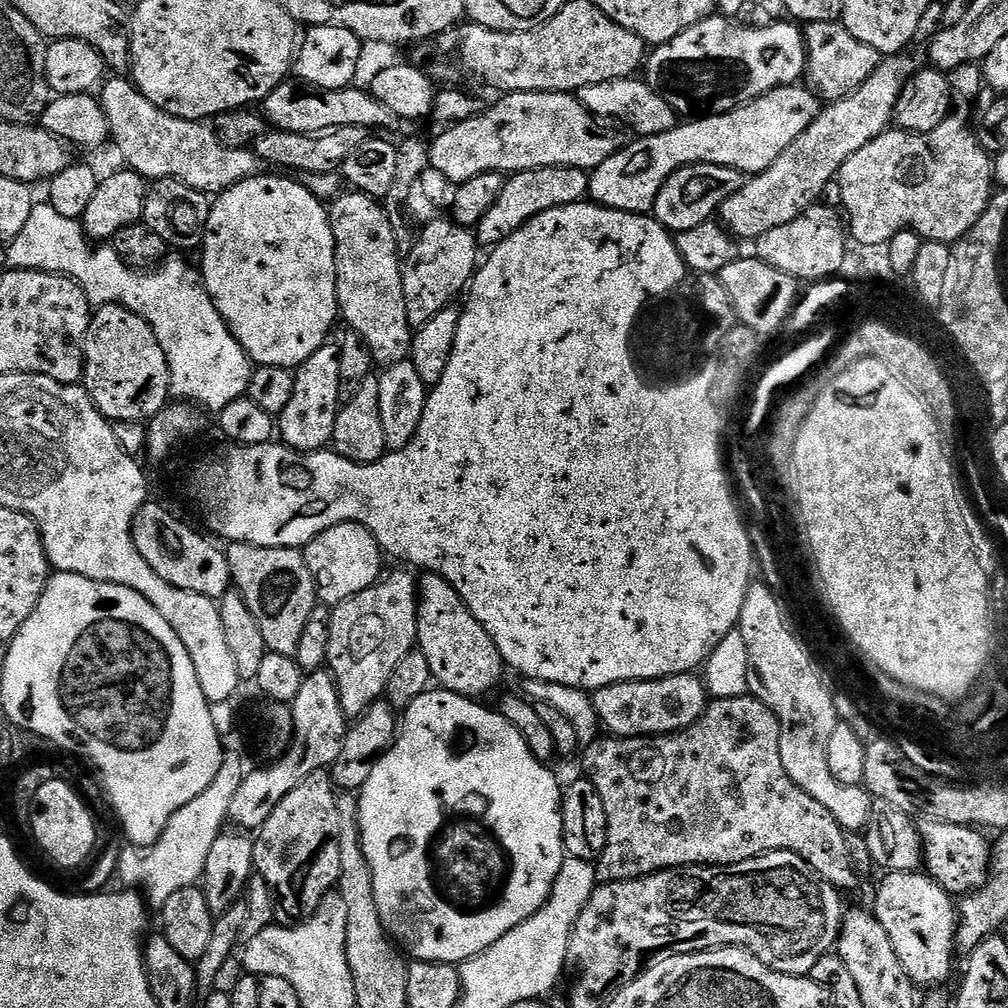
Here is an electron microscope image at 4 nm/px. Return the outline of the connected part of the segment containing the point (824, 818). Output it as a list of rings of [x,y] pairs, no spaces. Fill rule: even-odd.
[[[749,694],[725,700],[713,699],[704,713],[690,726],[680,732],[668,732],[664,736],[614,736],[605,735],[583,749],[584,768],[587,779],[592,781],[595,790],[601,795],[608,819],[608,837],[605,849],[595,861],[597,881],[640,880],[644,876],[653,876],[665,870],[683,870],[689,866],[719,866],[746,862],[755,856],[764,856],[767,852],[793,852],[798,854],[826,882],[841,890],[852,888],[856,884],[856,872],[852,869],[852,856],[848,853],[848,840],[844,829],[834,822],[834,814],[826,810],[819,802],[814,802],[806,790],[794,786],[794,778],[786,774],[782,766],[782,738],[778,718],[761,700]]]

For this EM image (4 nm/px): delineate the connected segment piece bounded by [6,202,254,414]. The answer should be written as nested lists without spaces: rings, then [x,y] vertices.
[[[47,202],[33,203],[30,216],[26,218],[26,226],[22,226],[22,230],[13,240],[7,241],[6,248],[9,269],[21,268],[69,276],[82,288],[89,304],[120,304],[142,317],[154,330],[154,338],[158,338],[166,354],[172,383],[171,395],[177,401],[195,404],[209,413],[218,414],[223,408],[230,406],[230,402],[248,395],[254,365],[226,326],[222,314],[218,314],[199,267],[191,268],[184,260],[168,258],[151,270],[131,268],[122,262],[122,258],[118,258],[118,254],[110,246],[97,246],[89,240],[80,220],[65,218]]]

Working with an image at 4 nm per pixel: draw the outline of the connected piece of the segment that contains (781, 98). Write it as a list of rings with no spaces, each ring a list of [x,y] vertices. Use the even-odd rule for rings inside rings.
[[[794,83],[786,85],[785,88],[770,90],[750,102],[731,108],[729,112],[688,118],[677,123],[676,127],[666,133],[660,133],[657,136],[640,136],[634,139],[636,141],[633,144],[632,141],[625,143],[624,147],[619,148],[613,156],[606,158],[602,166],[591,169],[588,177],[588,196],[591,203],[600,204],[603,208],[648,214],[653,211],[653,204],[658,198],[662,185],[682,167],[691,164],[713,164],[730,167],[743,174],[761,172],[774,166],[774,162],[778,162],[782,150],[786,150],[786,146],[790,146],[790,142],[794,142],[794,138],[798,138],[798,134],[806,131],[810,122],[818,118],[821,107],[821,100],[812,93],[811,88]]]

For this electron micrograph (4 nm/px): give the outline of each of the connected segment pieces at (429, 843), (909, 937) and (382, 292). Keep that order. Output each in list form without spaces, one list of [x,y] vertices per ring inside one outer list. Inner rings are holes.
[[[429,690],[418,698],[414,698],[408,708],[405,708],[402,712],[402,723],[399,725],[395,742],[393,742],[387,754],[378,762],[378,766],[374,766],[372,780],[366,782],[362,789],[362,795],[364,795],[364,800],[362,796],[362,839],[366,862],[370,862],[370,874],[374,874],[374,898],[378,902],[378,914],[382,918],[384,929],[389,936],[413,961],[429,960],[435,964],[459,966],[465,960],[473,960],[475,956],[482,954],[490,946],[494,946],[494,942],[498,942],[498,938],[510,934],[510,930],[514,930],[514,926],[529,920],[548,901],[548,895],[552,892],[554,882],[560,877],[562,862],[566,855],[563,814],[561,812],[562,784],[556,781],[555,774],[548,769],[549,765],[545,761],[539,760],[530,750],[530,746],[526,746],[526,738],[522,738],[522,734],[518,734],[518,730],[510,721],[500,715],[499,711],[492,709],[491,712],[490,709],[483,708],[480,704],[483,703],[467,696],[459,696],[456,692],[445,692],[443,690]],[[455,812],[465,812],[468,816],[481,816],[484,819],[485,826],[500,839],[501,846],[508,851],[508,856],[512,859],[512,873],[508,876],[508,885],[505,886],[504,893],[501,894],[500,901],[497,904],[496,876],[492,873],[492,864],[488,860],[480,861],[476,857],[480,852],[479,838],[476,836],[464,837],[460,832],[452,832],[449,836],[440,832],[444,819],[447,816],[454,815]],[[459,891],[477,892],[477,902],[485,904],[488,909],[485,912],[459,912],[456,909],[456,903],[460,900]]]
[[[890,872],[883,877],[876,892],[876,921],[890,934],[890,946],[902,962],[902,970],[910,974],[917,986],[940,986],[952,976],[952,959],[958,956],[956,926],[958,908],[953,897],[938,886],[927,874],[914,872]]]
[[[344,190],[327,205],[327,209],[336,247],[336,307],[343,323],[345,320],[347,327],[359,334],[377,365],[387,366],[409,359],[414,329],[406,318],[406,294],[402,294],[402,252],[396,249],[398,234],[390,222],[387,207],[375,196]]]

